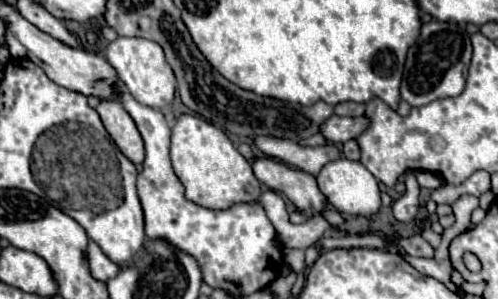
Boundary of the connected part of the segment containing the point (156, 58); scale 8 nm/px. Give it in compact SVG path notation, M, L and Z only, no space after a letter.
M118 37L116 41L108 45L106 59L114 67L122 85L130 91L130 95L136 101L140 101L142 105L154 107L154 109L162 109L172 103L174 89L176 89L176 77L158 43L142 39L142 37Z

